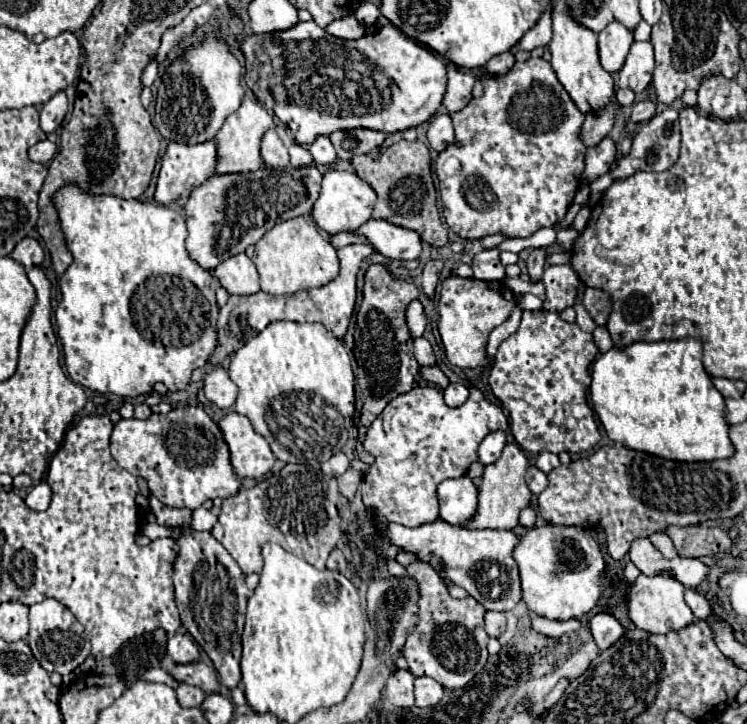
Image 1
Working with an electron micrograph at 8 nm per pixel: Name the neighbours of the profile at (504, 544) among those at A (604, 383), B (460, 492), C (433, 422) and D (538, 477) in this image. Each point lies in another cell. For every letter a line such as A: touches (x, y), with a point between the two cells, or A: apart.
A: apart
B: touches (450, 522)
C: touches (413, 527)
D: apart

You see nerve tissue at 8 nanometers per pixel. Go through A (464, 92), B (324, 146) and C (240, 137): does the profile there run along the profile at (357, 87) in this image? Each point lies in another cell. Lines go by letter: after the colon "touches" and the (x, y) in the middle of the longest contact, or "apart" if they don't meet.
A: touches (446, 82)
B: touches (317, 137)
C: touches (263, 103)

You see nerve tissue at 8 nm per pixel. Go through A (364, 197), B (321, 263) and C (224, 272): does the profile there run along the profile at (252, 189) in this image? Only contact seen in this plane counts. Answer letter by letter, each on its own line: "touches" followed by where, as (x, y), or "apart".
A: touches (318, 194)
B: touches (278, 222)
C: touches (228, 257)

